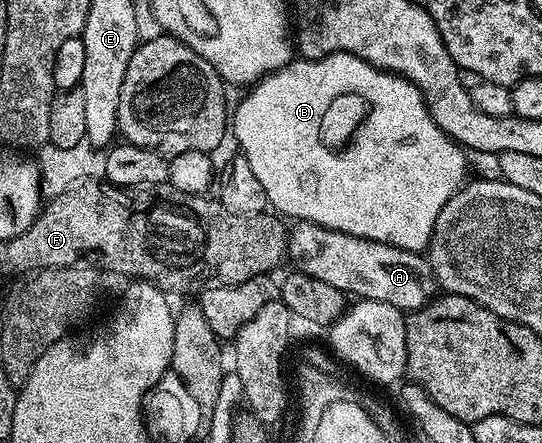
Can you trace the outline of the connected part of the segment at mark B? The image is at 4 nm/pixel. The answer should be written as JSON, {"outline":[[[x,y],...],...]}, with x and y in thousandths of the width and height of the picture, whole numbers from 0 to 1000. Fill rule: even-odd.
{"outline":[[[611,120],[605,129],[589,129],[583,138],[539,133],[507,165],[496,165],[472,183],[450,210],[456,212],[450,214],[448,230],[435,246],[432,239],[423,291],[434,300],[441,325],[439,343],[459,363],[459,377],[467,381],[474,411],[487,424],[494,465],[500,472],[507,470],[509,483],[524,481],[515,485],[524,492],[544,490],[537,494],[546,501],[568,499],[675,544],[723,553],[755,571],[779,573],[786,564],[795,546],[799,512],[806,503],[806,485],[814,485],[814,467],[821,467],[825,451],[843,429],[854,424],[863,406],[865,370],[863,348],[825,309],[821,296],[806,287],[806,278],[799,278],[795,253],[780,228],[780,210],[760,183],[749,183],[744,174],[731,174],[725,165],[688,151],[679,138],[668,138],[649,120]]]}

